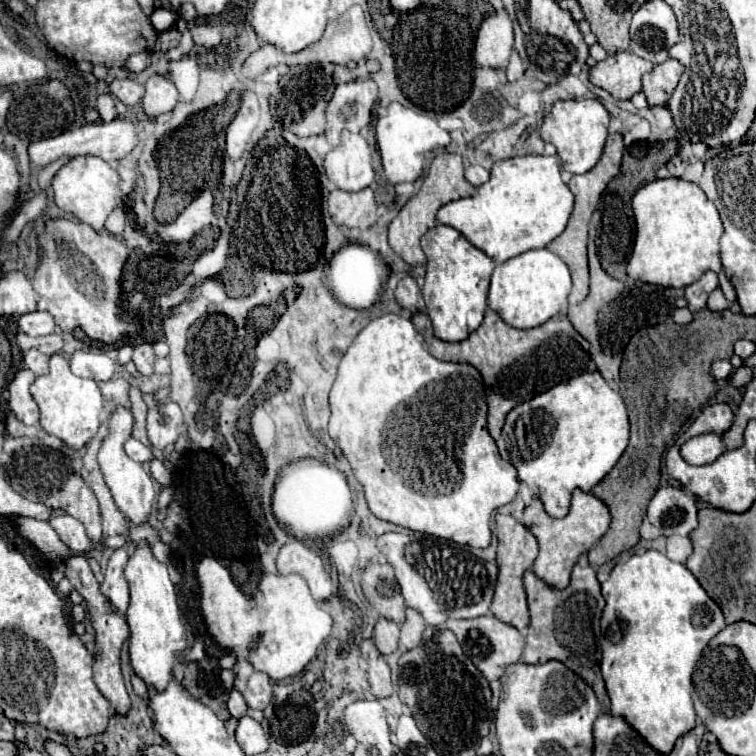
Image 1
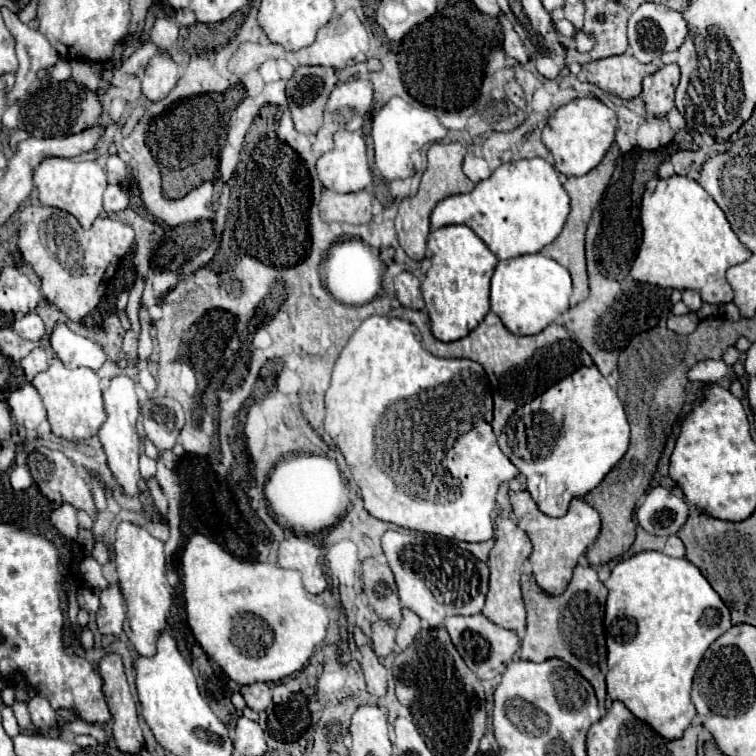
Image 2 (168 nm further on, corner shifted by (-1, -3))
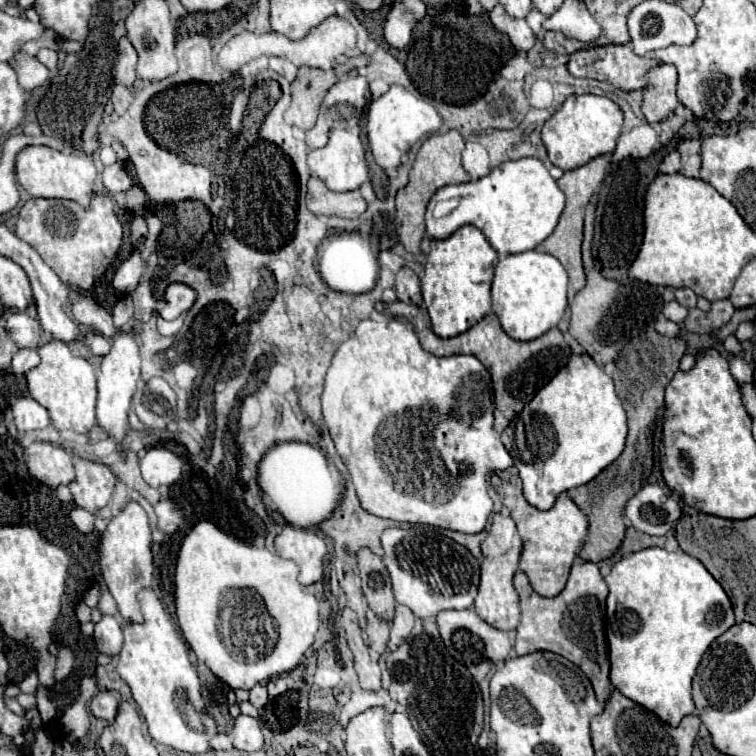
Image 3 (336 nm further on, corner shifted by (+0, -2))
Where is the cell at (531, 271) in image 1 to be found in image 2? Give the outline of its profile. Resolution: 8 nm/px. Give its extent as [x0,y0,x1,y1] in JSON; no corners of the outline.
[490,254,572,336]

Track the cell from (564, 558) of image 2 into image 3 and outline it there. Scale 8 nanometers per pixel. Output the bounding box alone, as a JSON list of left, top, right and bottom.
[491,475,589,597]

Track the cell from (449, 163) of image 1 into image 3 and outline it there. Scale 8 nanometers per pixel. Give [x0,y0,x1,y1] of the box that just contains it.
[397,131,469,255]

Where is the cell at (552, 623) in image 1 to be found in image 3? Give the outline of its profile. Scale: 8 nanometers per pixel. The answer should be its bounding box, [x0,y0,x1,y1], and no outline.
[513,563,611,703]

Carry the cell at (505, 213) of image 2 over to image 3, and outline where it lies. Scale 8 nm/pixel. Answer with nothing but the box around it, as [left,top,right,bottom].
[425,157,565,255]

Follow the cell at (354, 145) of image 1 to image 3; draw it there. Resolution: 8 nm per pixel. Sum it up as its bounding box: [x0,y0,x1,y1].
[307,129,369,191]

